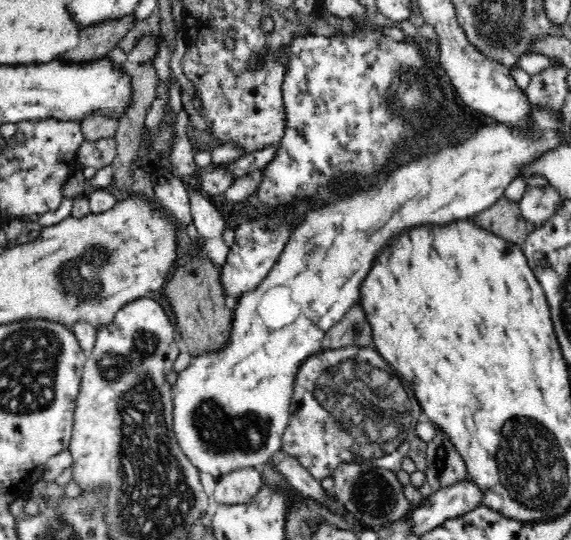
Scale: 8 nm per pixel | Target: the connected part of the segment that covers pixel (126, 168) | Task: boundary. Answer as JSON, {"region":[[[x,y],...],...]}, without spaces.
{"region":[[[146,62],[142,66],[130,66],[128,68],[128,74],[130,74],[130,88],[132,88],[132,94],[130,94],[130,102],[126,106],[126,110],[122,112],[120,120],[118,120],[118,130],[116,130],[116,160],[112,162],[114,164],[114,182],[106,188],[108,192],[112,192],[116,198],[124,198],[132,192],[132,184],[134,184],[134,178],[132,178],[132,164],[138,160],[138,152],[140,152],[140,142],[144,138],[144,118],[146,114],[152,110],[152,102],[156,100],[156,88],[160,84],[158,76],[156,76],[156,70],[154,70],[154,64],[152,62]]]}

